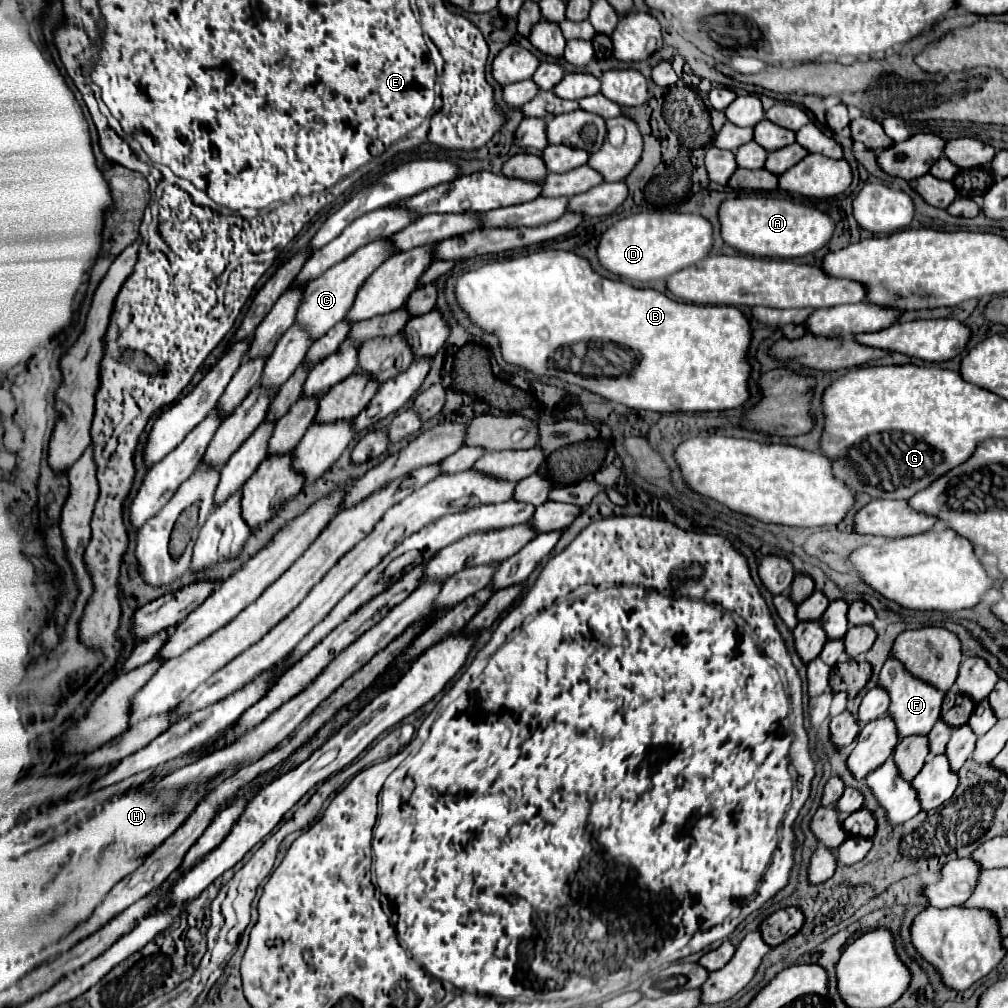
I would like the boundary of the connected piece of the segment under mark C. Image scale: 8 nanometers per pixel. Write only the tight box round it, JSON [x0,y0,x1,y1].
[296,239,392,339]

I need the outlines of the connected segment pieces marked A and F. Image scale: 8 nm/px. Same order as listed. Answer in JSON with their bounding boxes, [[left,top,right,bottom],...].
[[720,195,834,259],[878,659,944,739]]

